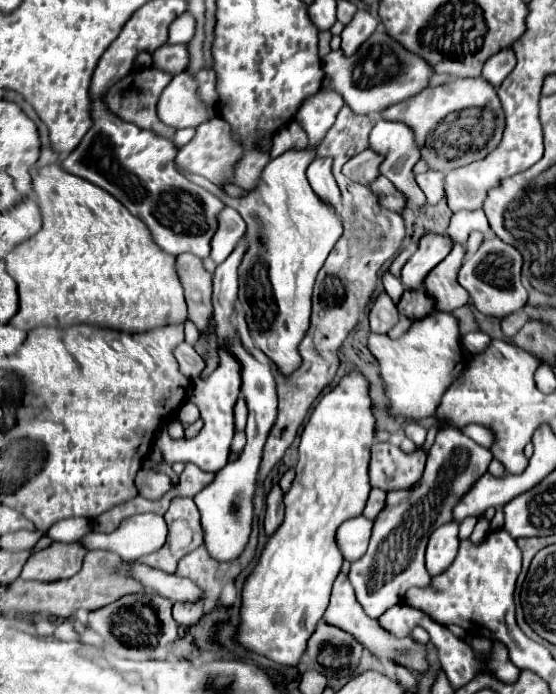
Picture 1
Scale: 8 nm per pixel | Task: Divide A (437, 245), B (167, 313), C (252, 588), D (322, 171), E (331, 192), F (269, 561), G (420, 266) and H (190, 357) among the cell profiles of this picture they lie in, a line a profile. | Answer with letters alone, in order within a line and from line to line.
A G
B
C F
D E
H

